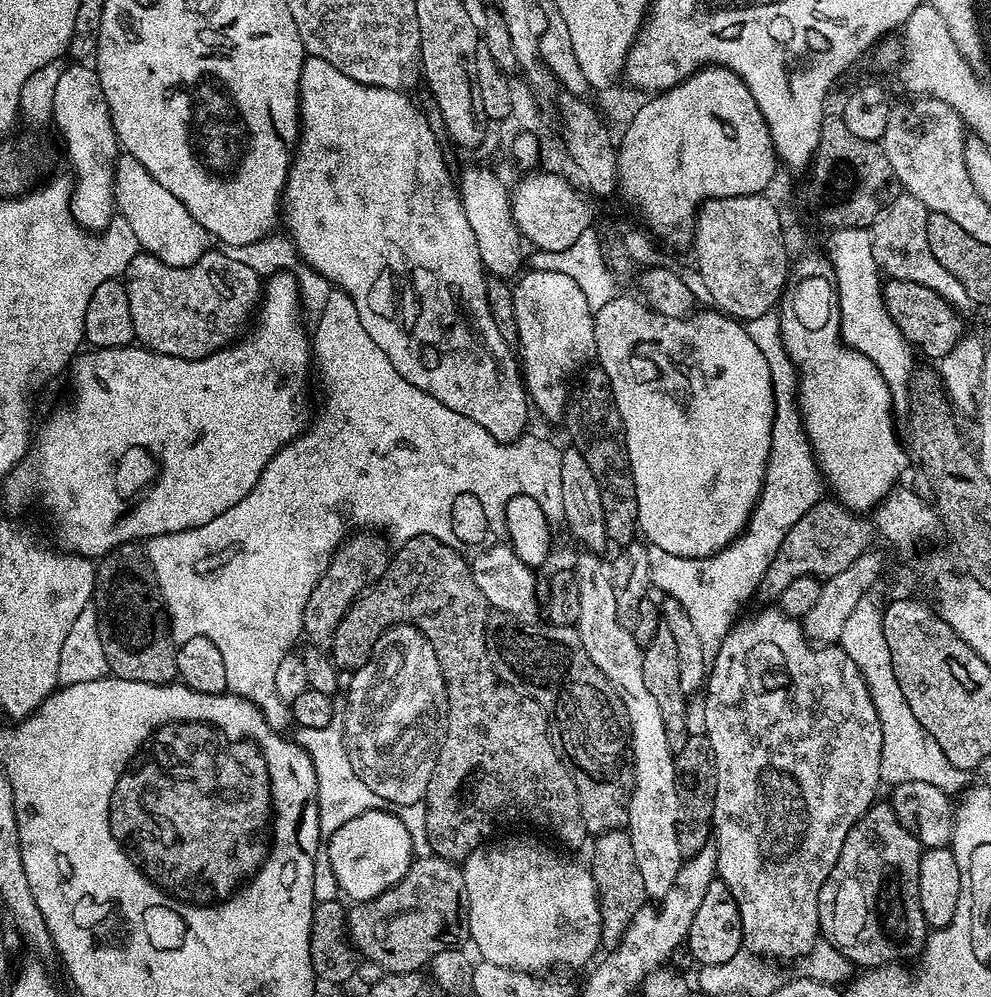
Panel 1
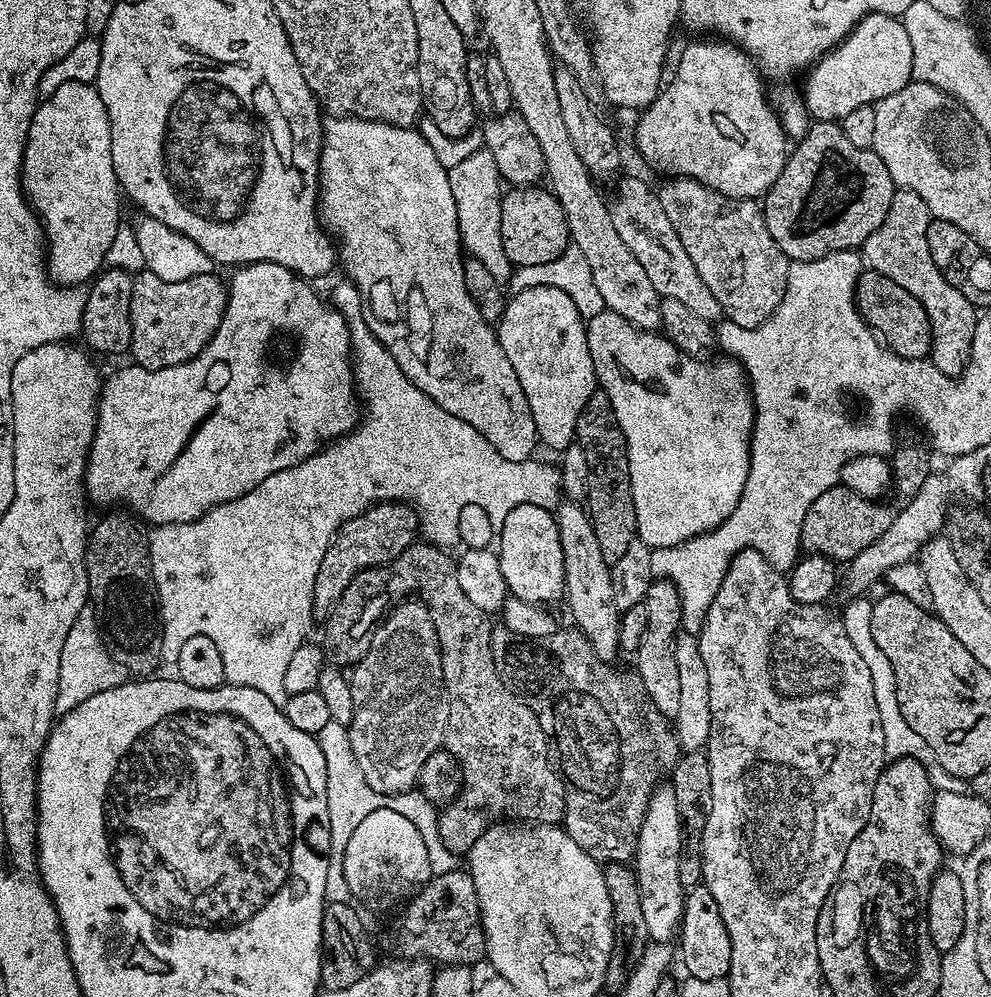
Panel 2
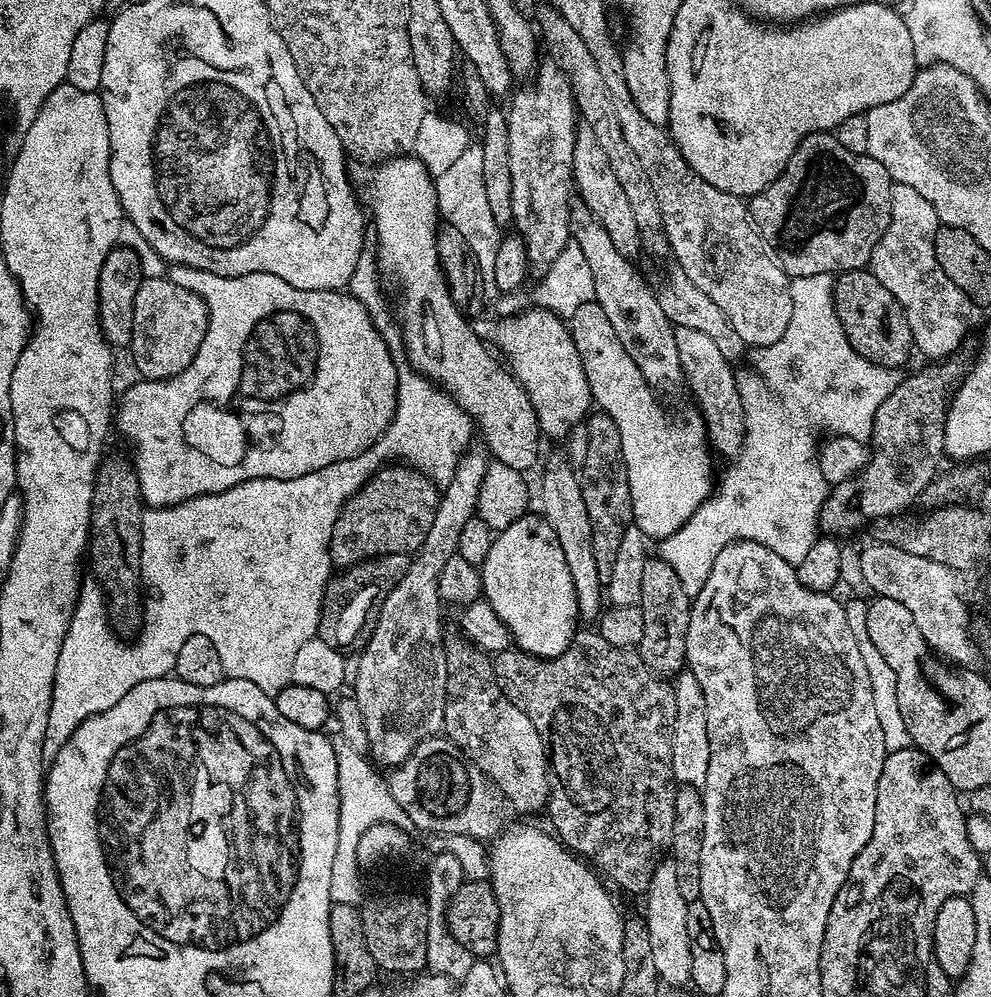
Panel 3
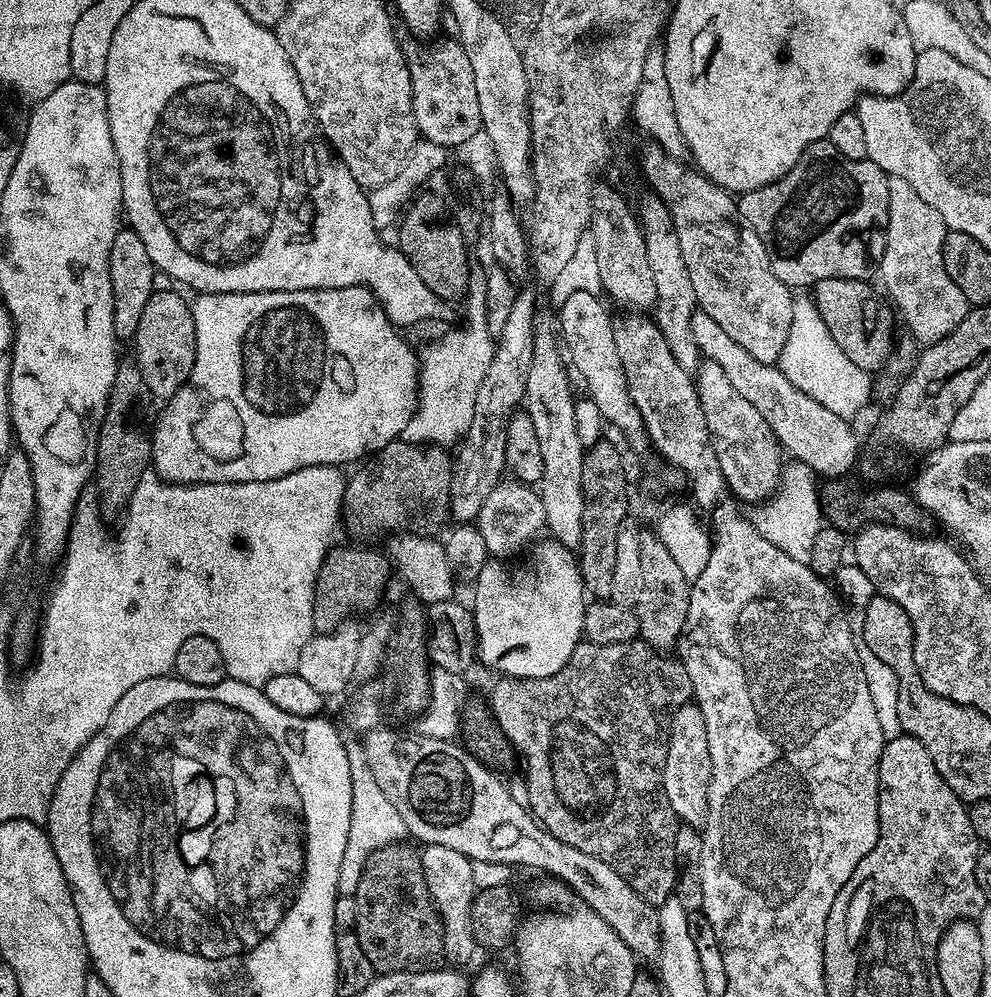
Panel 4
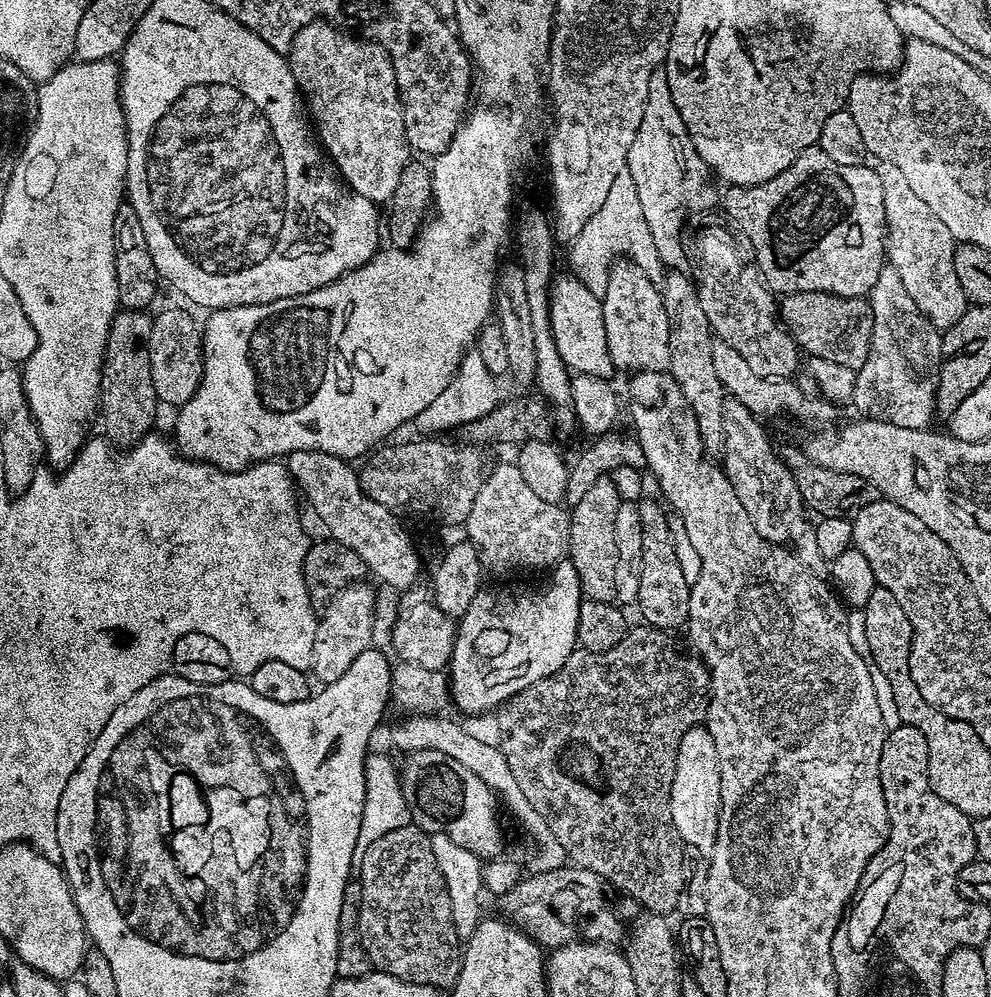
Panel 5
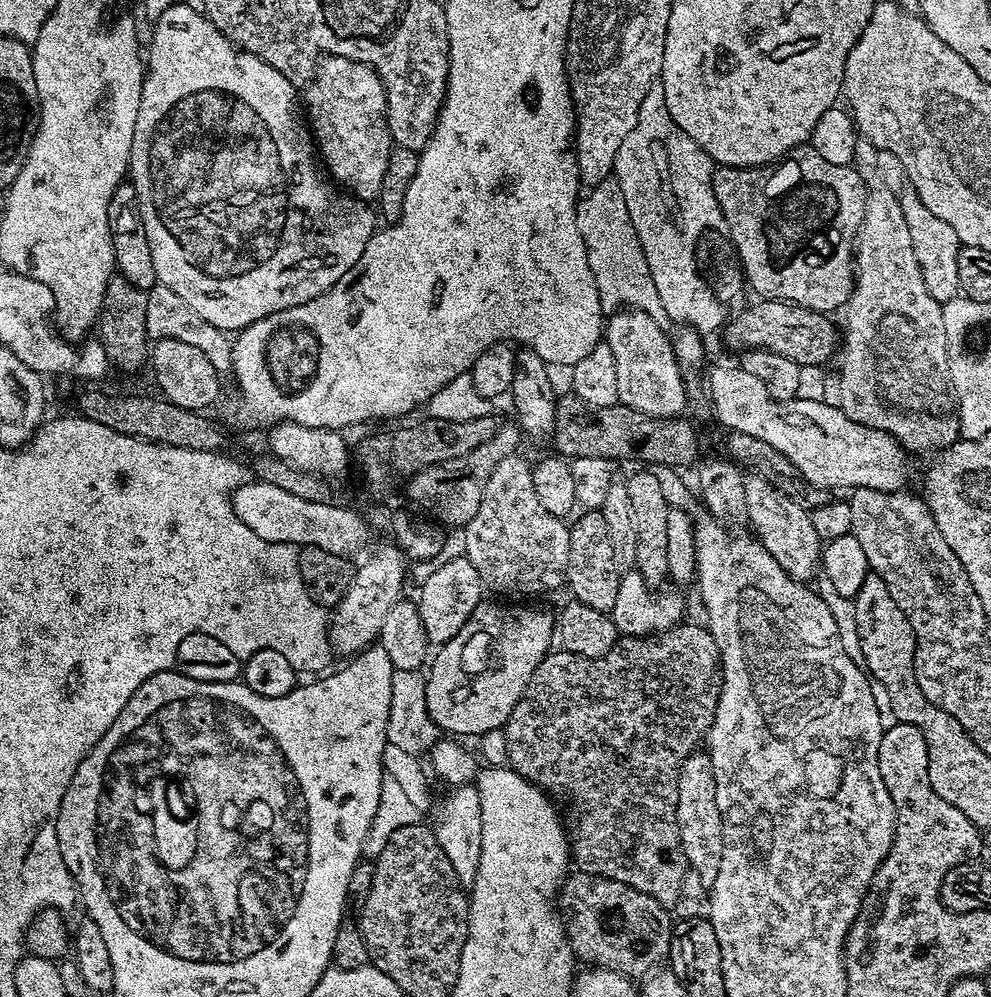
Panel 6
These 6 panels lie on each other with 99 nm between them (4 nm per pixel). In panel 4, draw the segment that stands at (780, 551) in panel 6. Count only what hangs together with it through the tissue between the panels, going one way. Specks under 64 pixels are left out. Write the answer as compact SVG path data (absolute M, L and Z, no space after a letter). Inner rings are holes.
M701 359L694 373L698 402L702 402L702 414L706 414L706 426L718 454L718 466L724 475L727 491L737 501L759 506L773 495L780 486L782 471L782 449L776 435L766 426L766 418L758 414L758 409L746 402L742 394L726 379L722 366L713 360Z

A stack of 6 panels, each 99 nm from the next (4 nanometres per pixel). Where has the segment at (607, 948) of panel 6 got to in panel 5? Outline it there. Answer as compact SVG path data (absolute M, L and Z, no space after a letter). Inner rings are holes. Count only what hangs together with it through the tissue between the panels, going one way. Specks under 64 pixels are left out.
M565 866L546 873L525 875L517 884L501 891L504 893L500 896L500 908L505 912L501 912L505 917L515 921L520 931L531 936L537 944L548 950L560 948L564 944L571 944L579 940L616 946L625 939L626 928L625 925L620 925L620 916L612 909L612 904L608 901L607 891L609 892L606 881L598 874L594 874L585 868Z

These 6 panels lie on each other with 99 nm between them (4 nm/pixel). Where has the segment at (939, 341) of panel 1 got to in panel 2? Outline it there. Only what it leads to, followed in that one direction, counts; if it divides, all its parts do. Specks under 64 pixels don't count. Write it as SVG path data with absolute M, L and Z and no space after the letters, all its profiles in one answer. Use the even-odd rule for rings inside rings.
M871 270L861 271L860 279L856 281L856 307L859 308L861 316L881 341L902 358L923 360L931 353L930 318L922 302L918 302L914 294L902 290L898 282L890 282L890 278Z

